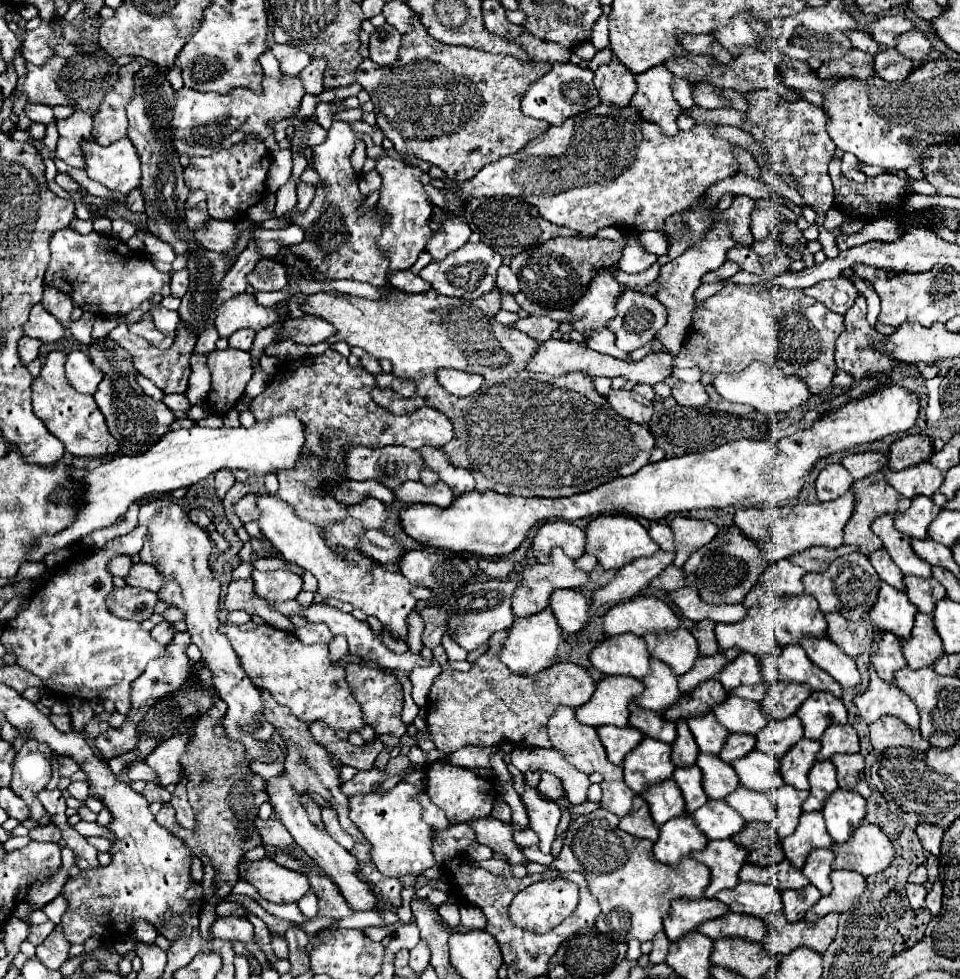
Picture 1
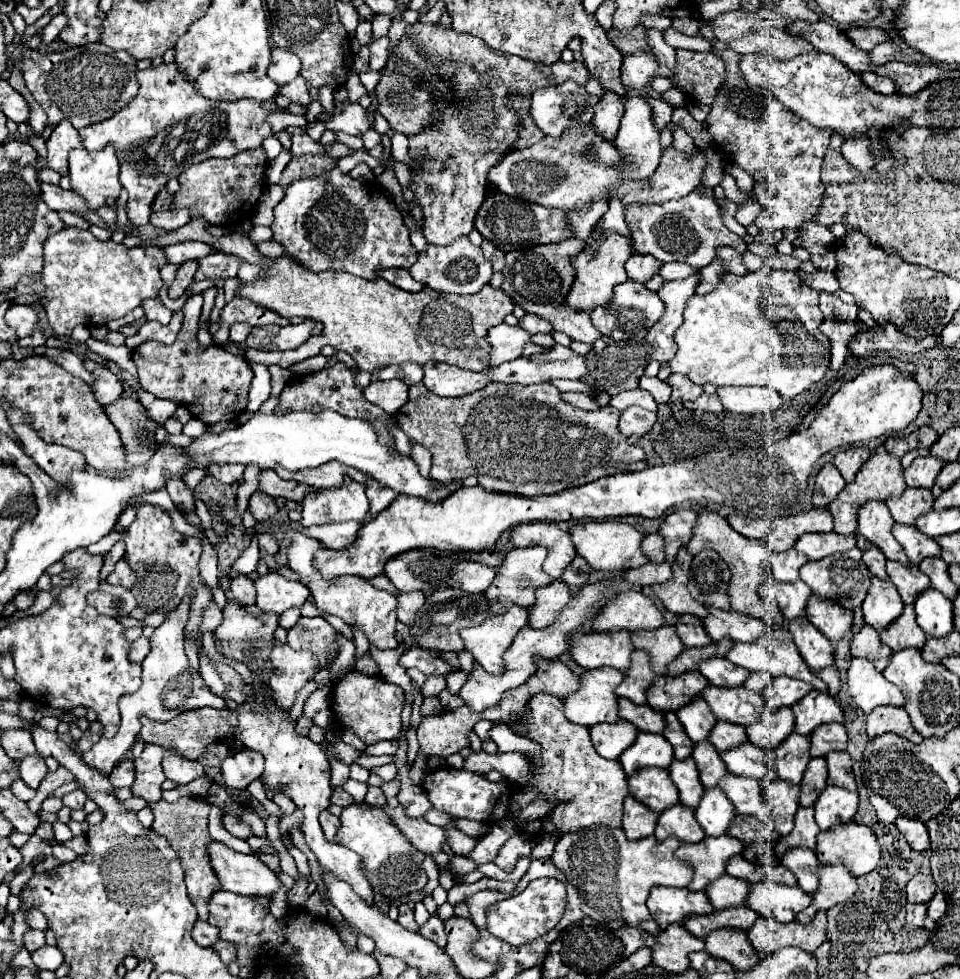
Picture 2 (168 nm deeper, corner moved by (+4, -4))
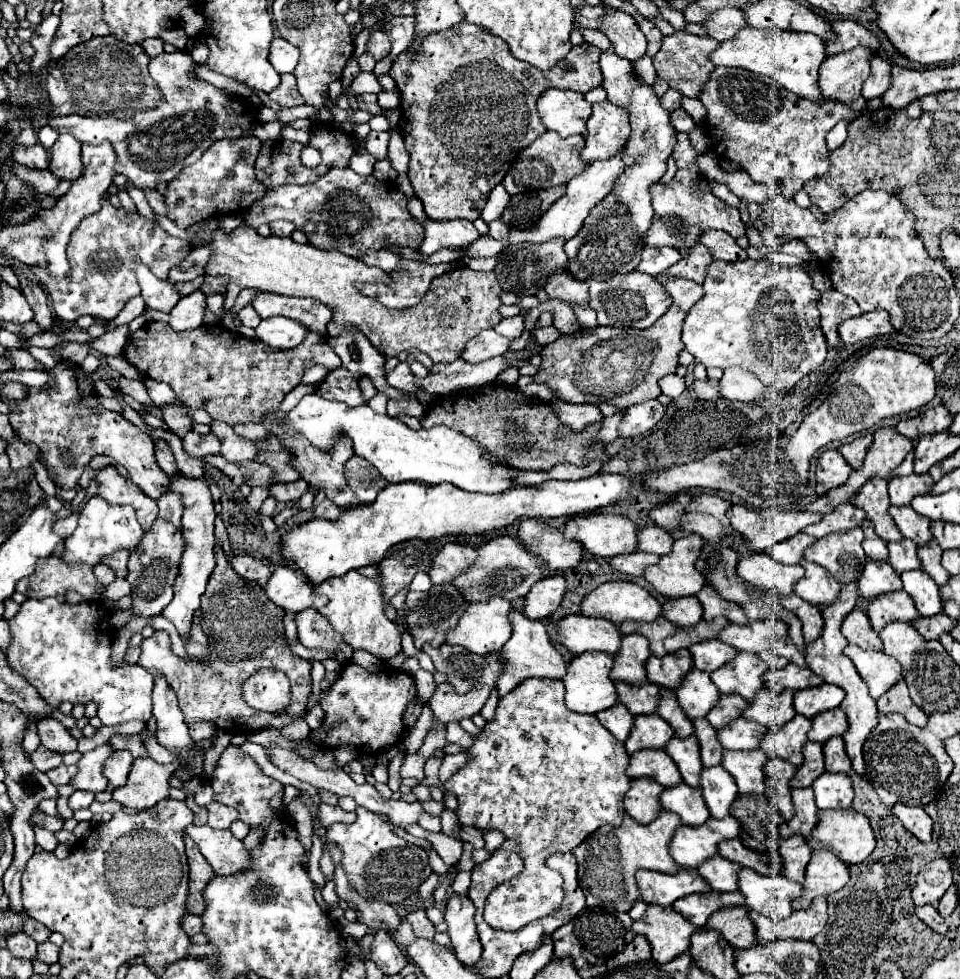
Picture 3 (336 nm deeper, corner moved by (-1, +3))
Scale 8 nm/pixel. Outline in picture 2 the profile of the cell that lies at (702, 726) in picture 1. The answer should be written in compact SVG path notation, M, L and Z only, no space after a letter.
M704 698L694 700L694 704L686 704L686 708L680 708L676 712L678 720L682 722L686 734L692 738L692 742L706 742L710 736L710 730L716 724L716 718L712 716L708 704Z

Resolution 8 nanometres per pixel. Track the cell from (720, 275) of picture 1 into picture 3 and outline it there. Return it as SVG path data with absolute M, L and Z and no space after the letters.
M699 243L699 245L695 245L695 249L689 251L687 257L683 257L679 263L671 265L671 269L663 273L663 277L665 277L667 281L677 279L677 277L683 277L683 279L691 279L691 281L695 281L695 283L703 283L703 279L705 279L705 269L707 269L707 265L709 265L711 261L713 261L711 253L707 251L705 245Z

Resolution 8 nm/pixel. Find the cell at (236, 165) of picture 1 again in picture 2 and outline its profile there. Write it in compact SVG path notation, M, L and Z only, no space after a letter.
M254 148L232 158L210 158L190 166L178 176L180 190L174 196L174 208L188 208L192 218L204 216L214 226L236 226L254 216L258 198L266 188L266 152Z

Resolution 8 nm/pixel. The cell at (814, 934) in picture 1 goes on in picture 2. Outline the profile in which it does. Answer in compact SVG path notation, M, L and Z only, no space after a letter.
M818 912L812 924L788 922L780 924L772 918L758 918L748 932L748 940L762 954L772 954L786 946L798 946L804 952L814 952L826 940L826 912Z

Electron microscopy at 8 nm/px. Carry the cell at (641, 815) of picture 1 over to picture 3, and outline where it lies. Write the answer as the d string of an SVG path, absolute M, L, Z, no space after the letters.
M649 777L631 779L631 789L625 793L625 811L639 823L651 823L661 805L659 795L663 787L657 781L651 781Z

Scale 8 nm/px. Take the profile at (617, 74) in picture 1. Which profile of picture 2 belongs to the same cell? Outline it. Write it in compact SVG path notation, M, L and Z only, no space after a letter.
M606 90L602 94L602 100L594 108L592 124L598 130L598 134L602 134L606 140L612 140L616 136L616 132L618 132L622 114L624 114L622 98L616 92Z

